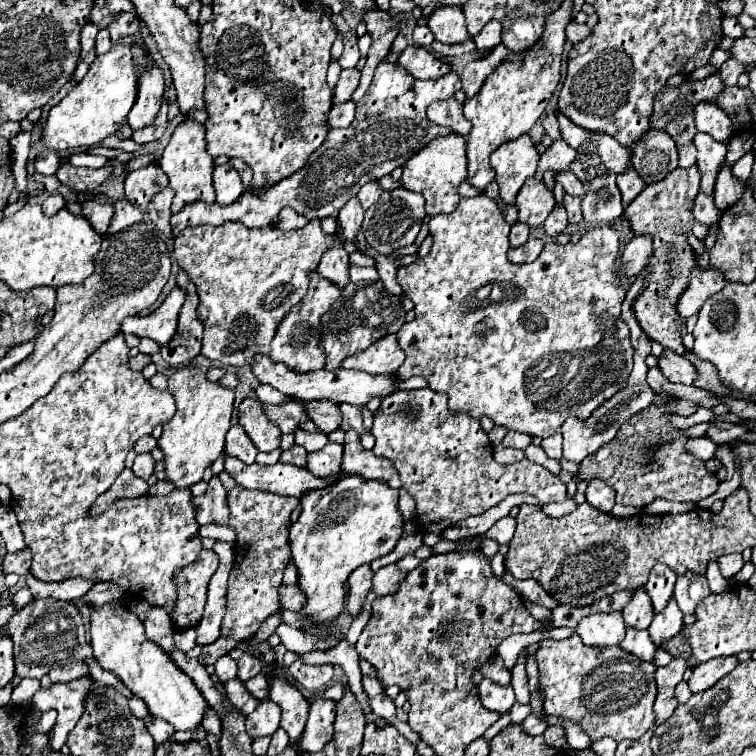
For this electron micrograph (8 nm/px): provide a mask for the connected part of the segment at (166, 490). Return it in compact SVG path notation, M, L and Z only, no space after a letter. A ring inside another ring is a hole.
M158 481L155 485L151 486L148 494L151 496L165 496L171 493L174 489L176 489L170 482L168 481Z

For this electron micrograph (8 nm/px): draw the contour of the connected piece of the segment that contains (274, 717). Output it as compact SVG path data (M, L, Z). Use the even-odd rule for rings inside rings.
M270 699L260 701L260 705L248 715L248 721L246 721L246 727L252 739L274 735L274 731L280 727L280 715L282 711L276 703L272 703Z

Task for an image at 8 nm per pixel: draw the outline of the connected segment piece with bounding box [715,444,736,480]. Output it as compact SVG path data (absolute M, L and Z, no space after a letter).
M721 444L716 452L716 457L721 463L726 467L727 477L726 480L732 479L732 476L736 469L736 464L734 463L734 455L730 450L729 445Z

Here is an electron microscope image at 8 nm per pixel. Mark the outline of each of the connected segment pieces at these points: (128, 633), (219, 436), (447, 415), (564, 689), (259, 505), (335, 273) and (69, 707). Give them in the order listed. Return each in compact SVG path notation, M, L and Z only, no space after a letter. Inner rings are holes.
M104 605L90 609L90 645L102 669L112 671L136 697L140 697L154 717L164 719L178 731L192 731L200 725L206 709L206 699L198 687L172 663L160 645L144 637L144 625L136 613L122 605Z
M182 367L168 377L168 389L176 399L176 415L164 425L158 447L164 451L166 475L176 487L190 487L202 479L204 469L224 451L224 437L232 427L234 389L222 387L206 379L206 371L198 367Z
M414 389L414 391L396 391L382 399L378 413L374 415L372 435L376 437L374 455L386 457L398 469L402 487L414 497L418 525L422 531L442 533L446 527L468 519L472 515L482 515L490 507L498 505L510 493L530 493L536 495L542 503L556 503L568 499L566 485L558 475L550 473L546 467L522 459L514 465L500 465L492 457L492 445L488 435L482 431L480 421L464 413L448 411L448 395L436 393L432 389Z
M574 633L562 641L542 641L536 661L540 665L540 683L546 693L546 715L578 721L588 731L590 739L640 739L656 723L656 667L622 651L618 645L588 647ZM586 713L596 715L586 717ZM588 719L592 719L592 725L588 725Z
M240 485L228 491L228 527L236 531L236 561L228 581L228 607L222 621L224 637L250 639L250 635L256 633L258 627L278 611L278 587L282 583L284 569L292 561L288 543L288 529L292 525L290 515L298 503L300 501L292 497L280 497L266 491L250 491Z
M338 239L338 241L336 241L336 247L330 247L330 249L324 253L324 257L322 257L322 261L320 261L320 265L318 265L316 271L318 271L322 277L326 277L326 279L330 279L332 283L336 283L340 289L344 289L344 287L350 283L350 279L348 279L348 269L350 269L348 253L346 253L346 249L344 249L344 241Z
M80 677L70 683L52 683L46 689L40 687L36 695L32 697L32 703L36 709L58 711L58 721L54 725L54 735L52 735L54 751L60 751L64 747L70 729L76 725L76 721L84 713L84 699L88 691L92 689L92 683L94 681L90 677L84 677L84 679Z

